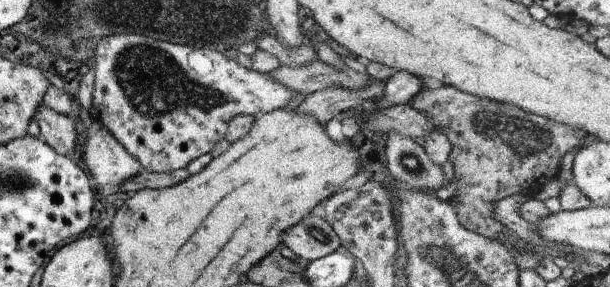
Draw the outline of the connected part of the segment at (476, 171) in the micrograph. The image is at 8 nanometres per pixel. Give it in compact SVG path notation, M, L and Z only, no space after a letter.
M447 85L419 91L408 105L431 118L451 142L448 160L454 166L457 180L454 208L459 222L467 230L495 238L504 245L512 232L495 220L495 204L519 194L535 199L542 186L558 176L563 156L579 148L588 136L581 128L525 112L512 104L497 104Z

